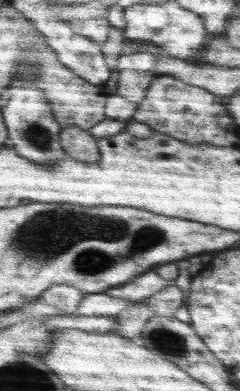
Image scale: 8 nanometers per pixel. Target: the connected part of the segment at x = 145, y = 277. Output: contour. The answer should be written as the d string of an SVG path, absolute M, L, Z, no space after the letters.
M148 270L136 276L130 283L126 282L120 284L120 287L112 287L104 293L112 297L138 302L158 293L166 286L166 279L160 277L154 270Z

